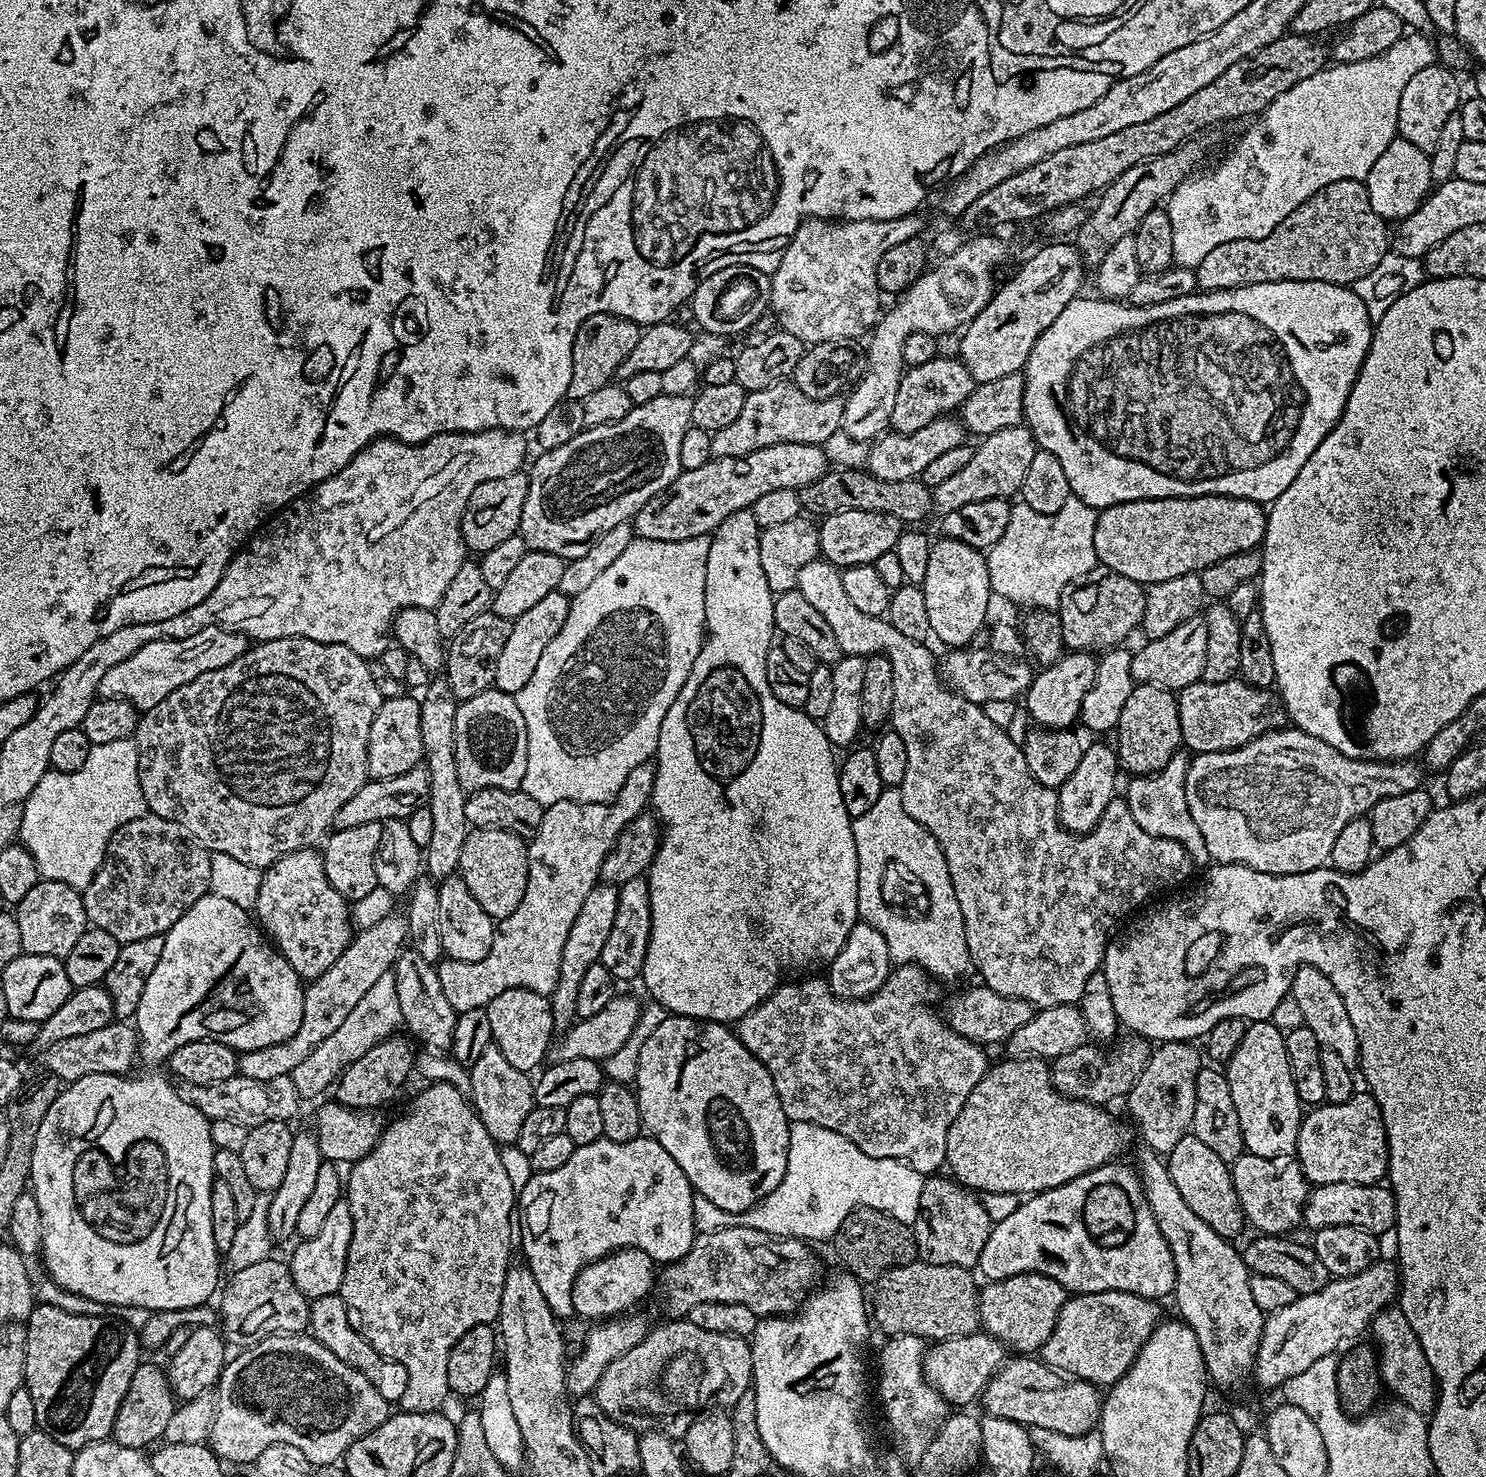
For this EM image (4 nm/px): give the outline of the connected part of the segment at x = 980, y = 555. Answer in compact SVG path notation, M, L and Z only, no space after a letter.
M947 538L937 539L930 550L930 563L926 569L922 589L926 598L927 617L930 618L930 632L940 639L949 649L962 649L968 646L971 638L979 628L985 627L988 616L988 603L994 600L990 586L988 561L985 553L974 546L966 546L966 542L958 542Z

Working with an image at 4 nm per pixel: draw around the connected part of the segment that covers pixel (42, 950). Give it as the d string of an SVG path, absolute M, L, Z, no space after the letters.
M40 878L14 906L14 915L24 952L30 956L66 957L78 938L90 927L81 889L57 880Z

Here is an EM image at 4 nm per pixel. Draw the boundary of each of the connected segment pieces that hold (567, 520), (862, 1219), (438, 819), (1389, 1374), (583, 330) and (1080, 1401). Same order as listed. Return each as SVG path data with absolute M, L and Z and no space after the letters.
M659 396L654 398L654 402L646 402L632 407L630 414L626 414L626 418L622 418L622 422L614 422L606 426L594 426L593 428L585 428L578 434L578 438L570 438L570 442L564 443L563 446L554 446L554 450L549 452L541 451L540 457L536 461L533 459L528 472L528 489L526 490L526 502L522 505L522 522L518 535L524 539L524 543L528 545L533 552L545 552L546 554L558 554L565 562L574 558L582 558L582 554L586 554L586 550L591 544L602 534L606 534L610 530L614 530L614 526L629 523L635 517L638 510L642 510L642 506L646 506L646 502L650 502L650 498L654 498L659 492L664 492L680 475L682 469L679 459L679 448L682 446L682 437L686 434L686 430L692 423L692 396Z
M855 1208L838 1226L834 1237L836 1256L843 1267L861 1282L875 1282L882 1274L898 1266L917 1263L916 1233L885 1212L873 1208Z
M436 678L423 689L419 702L422 746L424 747L422 764L430 774L430 794L426 807L430 810L434 825L428 847L422 852L422 864L427 875L433 881L439 882L448 876L457 875L462 858L462 842L466 842L466 834L470 830L466 818L468 798L462 782L458 782L458 762L454 742L454 718L458 701L456 695L450 690L447 679Z
M1389 1306L1377 1314L1372 1320L1370 1336L1376 1339L1378 1349L1378 1363L1380 1365L1380 1379L1383 1385L1393 1392L1401 1401L1403 1407L1430 1414L1436 1409L1438 1385L1436 1375L1426 1362L1426 1354L1410 1326L1406 1322L1406 1314L1402 1314L1399 1307Z
M609 312L590 314L590 318L578 326L578 334L574 338L567 399L583 402L594 394L594 390L602 390L602 386L613 383L618 366L622 366L622 362L626 362L626 354L634 350L641 331L641 325L621 316Z
M1028 1354L1012 1359L996 1371L983 1390L983 1411L987 1415L1010 1418L1010 1422L1018 1422L1028 1428L1054 1430L1067 1436L1085 1436L1099 1425L1102 1392L1097 1385L1076 1376L1066 1376Z

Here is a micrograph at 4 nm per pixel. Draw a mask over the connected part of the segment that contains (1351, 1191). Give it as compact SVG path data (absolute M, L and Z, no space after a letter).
M1330 1182L1329 1184L1317 1184L1308 1193L1308 1200L1304 1203L1303 1227L1309 1230L1325 1228L1326 1226L1358 1226L1367 1232L1383 1234L1391 1233L1396 1223L1396 1199L1391 1187L1383 1183L1355 1184L1354 1182Z

